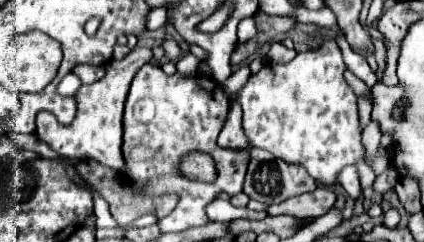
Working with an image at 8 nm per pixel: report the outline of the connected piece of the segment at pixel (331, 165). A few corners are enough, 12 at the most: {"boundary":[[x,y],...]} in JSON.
{"boundary":[[330,40],[236,94],[252,146],[324,186],[364,158]]}

